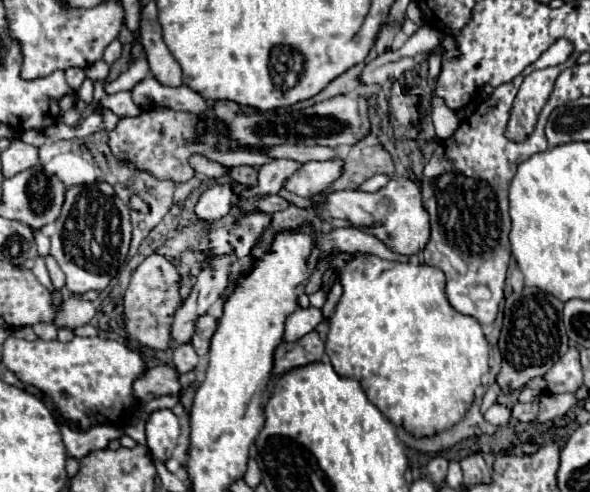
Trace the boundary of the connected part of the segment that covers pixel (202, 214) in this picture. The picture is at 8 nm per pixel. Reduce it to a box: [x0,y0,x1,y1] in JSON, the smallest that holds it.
[195,184,233,222]

